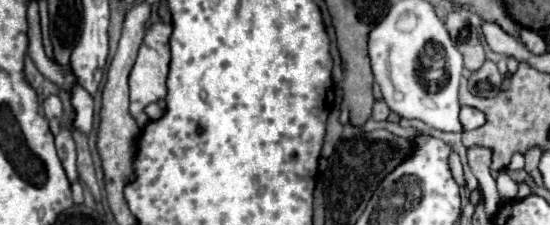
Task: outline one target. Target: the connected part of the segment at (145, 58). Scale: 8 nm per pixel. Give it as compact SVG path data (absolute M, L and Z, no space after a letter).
M164 22L150 24L144 36L144 42L138 50L138 58L132 66L130 72L130 114L140 122L140 128L148 122L148 116L144 114L144 106L150 102L158 102L166 96L166 74L168 74L168 64L170 64L170 48L168 48L168 38L172 34L172 26Z

